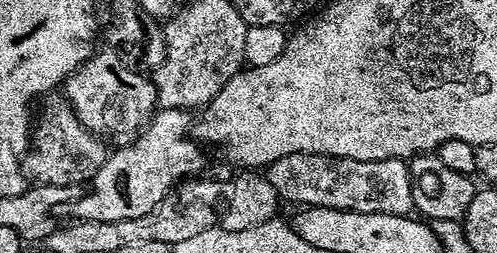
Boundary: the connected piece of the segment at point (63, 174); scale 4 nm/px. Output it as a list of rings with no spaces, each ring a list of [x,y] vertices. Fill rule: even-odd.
[[[46,97],[45,107],[38,114],[36,111],[31,149],[23,162],[25,177],[42,186],[81,186],[92,180],[99,168],[103,168],[107,157],[106,143],[85,129],[68,97],[53,97]]]

